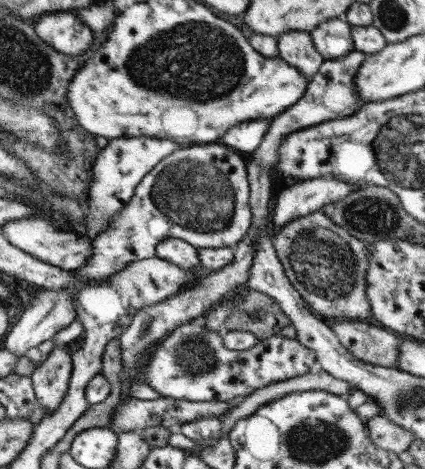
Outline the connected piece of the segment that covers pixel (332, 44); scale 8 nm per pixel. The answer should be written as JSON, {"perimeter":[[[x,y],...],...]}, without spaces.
{"perimeter":[[[342,17],[318,24],[309,35],[314,49],[324,60],[340,59],[354,50],[349,24]]]}

